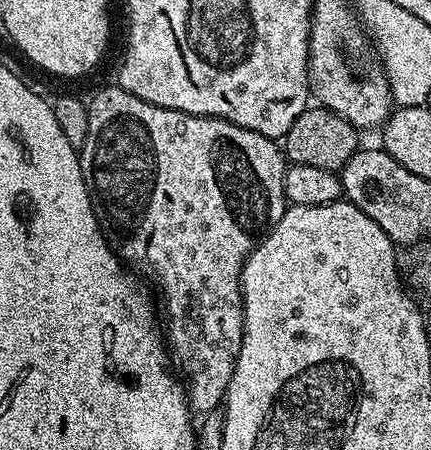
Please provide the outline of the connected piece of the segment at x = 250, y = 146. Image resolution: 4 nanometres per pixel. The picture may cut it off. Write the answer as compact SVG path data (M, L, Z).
M121 87L113 88L100 90L94 98L89 98L88 101L88 139L80 150L84 183L88 187L88 195L98 225L106 234L111 249L118 254L123 262L129 263L131 261L132 264L147 269L154 276L154 281L158 284L159 291L162 292L162 305L166 308L164 337L168 342L169 356L176 369L176 364L178 364L179 370L177 369L177 372L184 382L191 410L195 414L205 415L219 408L226 399L226 388L232 379L236 359L240 355L240 343L244 331L242 264L246 261L247 254L254 250L258 242L270 232L270 229L276 227L276 223L280 223L284 211L288 208L288 202L284 195L284 175L288 168L288 162L279 142L273 137L265 137L256 131L248 131L239 125L221 121L218 117L201 117L191 113L181 113L168 107L156 107L152 103L124 91Z

